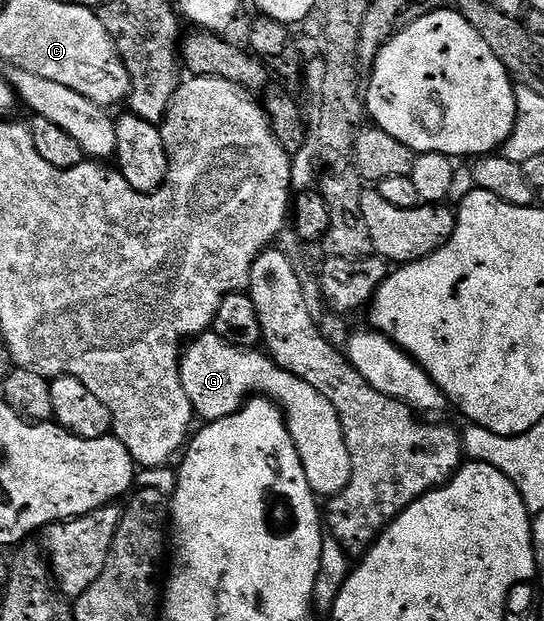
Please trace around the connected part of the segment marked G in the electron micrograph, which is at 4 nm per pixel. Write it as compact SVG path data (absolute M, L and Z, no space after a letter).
M212 333L198 335L184 348L181 380L194 416L205 423L231 417L251 397L272 399L285 417L299 461L303 461L303 469L309 474L313 494L332 497L347 489L351 481L351 453L347 453L347 441L335 405L319 389L307 385L307 381L299 381L295 373L284 371L264 350L235 347Z

